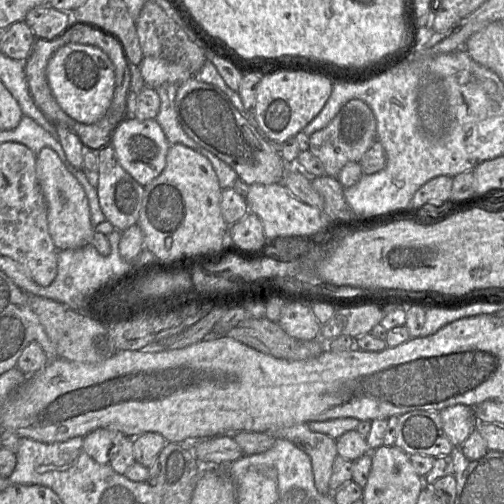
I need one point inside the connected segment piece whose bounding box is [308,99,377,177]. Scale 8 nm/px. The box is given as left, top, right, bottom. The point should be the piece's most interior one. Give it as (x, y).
(351, 133)

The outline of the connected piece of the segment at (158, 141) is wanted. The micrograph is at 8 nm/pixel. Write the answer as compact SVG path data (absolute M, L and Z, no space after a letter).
M123 117L110 134L109 146L114 148L119 164L143 187L157 178L165 168L170 147L165 134L155 119L138 120Z

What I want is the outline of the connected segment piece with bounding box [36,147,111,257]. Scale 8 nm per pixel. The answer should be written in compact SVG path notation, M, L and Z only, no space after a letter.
M44 147L37 154L36 174L47 206L49 233L58 251L78 249L92 244L102 256L108 256L111 252L108 235L96 232L91 222L89 203L82 185L53 149Z

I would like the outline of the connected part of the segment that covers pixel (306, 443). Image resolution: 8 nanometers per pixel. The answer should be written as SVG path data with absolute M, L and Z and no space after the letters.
M307 423L264 433L286 439L304 451L311 459L315 487L323 495L331 494L329 481L334 460L338 456L335 439L323 433L312 431Z

